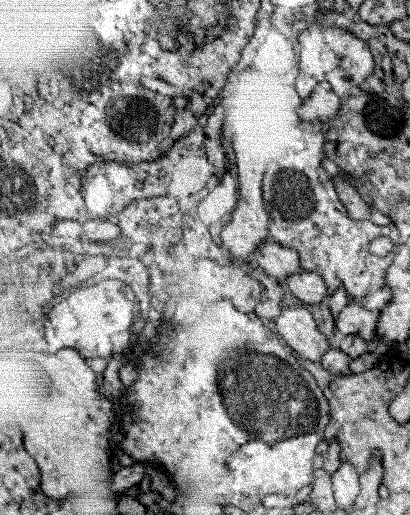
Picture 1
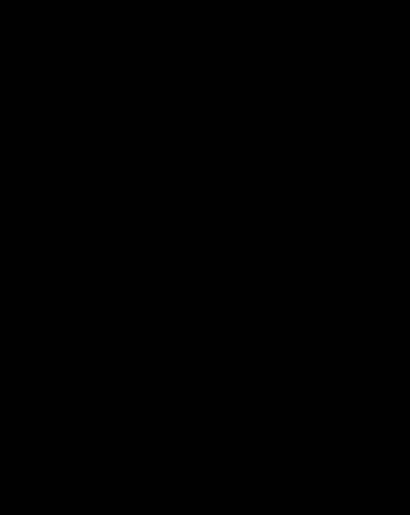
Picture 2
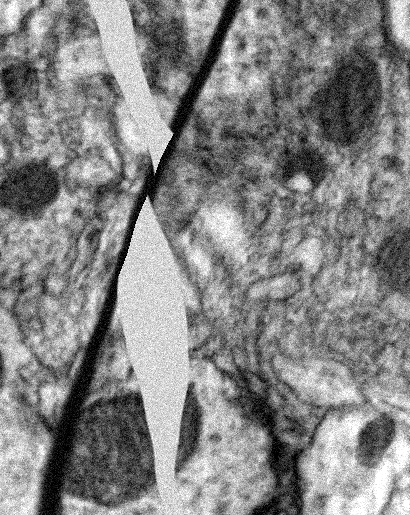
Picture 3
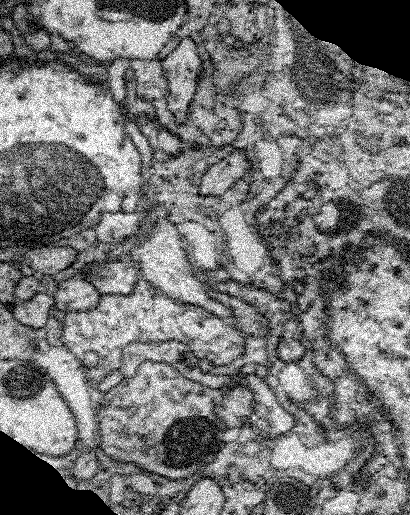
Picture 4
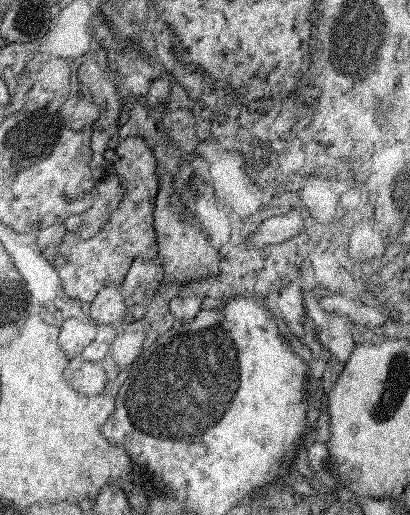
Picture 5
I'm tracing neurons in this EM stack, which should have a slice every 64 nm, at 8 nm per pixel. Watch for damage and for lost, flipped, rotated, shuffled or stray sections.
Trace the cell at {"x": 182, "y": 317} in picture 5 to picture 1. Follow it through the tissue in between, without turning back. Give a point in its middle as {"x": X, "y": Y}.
{"x": 213, "y": 284}

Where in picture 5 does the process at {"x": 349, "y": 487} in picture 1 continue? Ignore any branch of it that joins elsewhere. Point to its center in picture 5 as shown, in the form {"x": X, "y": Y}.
{"x": 112, "y": 509}

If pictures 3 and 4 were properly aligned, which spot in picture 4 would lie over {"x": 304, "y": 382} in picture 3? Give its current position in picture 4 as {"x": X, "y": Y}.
{"x": 177, "y": 89}

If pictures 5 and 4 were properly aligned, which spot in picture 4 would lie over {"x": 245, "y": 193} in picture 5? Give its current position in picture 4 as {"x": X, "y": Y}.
{"x": 234, "y": 226}

